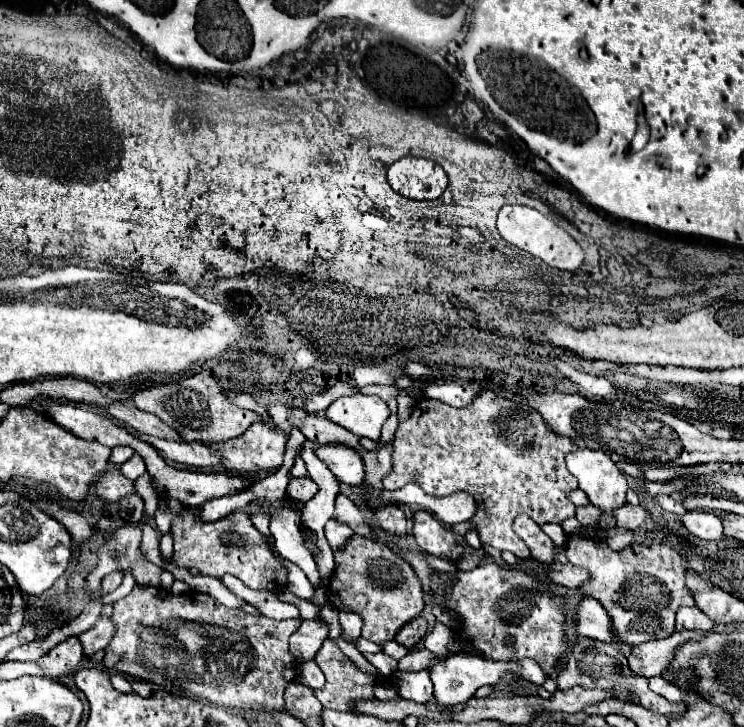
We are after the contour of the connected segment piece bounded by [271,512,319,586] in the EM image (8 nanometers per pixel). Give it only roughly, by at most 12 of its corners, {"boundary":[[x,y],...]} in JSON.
{"boundary":[[285,512],[271,518],[279,554],[319,582],[313,554],[301,536],[301,516]]}

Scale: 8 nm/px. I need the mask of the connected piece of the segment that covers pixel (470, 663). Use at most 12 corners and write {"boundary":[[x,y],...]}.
{"boundary":[[453,654],[427,668],[435,700],[447,710],[505,672],[541,686],[535,660]]}

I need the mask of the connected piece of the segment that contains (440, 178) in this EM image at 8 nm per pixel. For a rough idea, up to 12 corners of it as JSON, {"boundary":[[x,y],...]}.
{"boundary":[[433,160],[393,162],[387,180],[411,200],[435,200],[447,188]]}

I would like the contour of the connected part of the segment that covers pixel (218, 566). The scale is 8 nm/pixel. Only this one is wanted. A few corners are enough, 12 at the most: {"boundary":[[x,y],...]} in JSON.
{"boundary":[[183,508],[171,562],[279,592],[287,570],[245,510]]}

